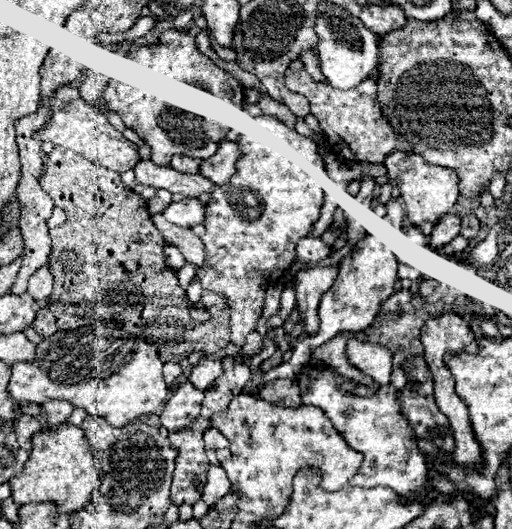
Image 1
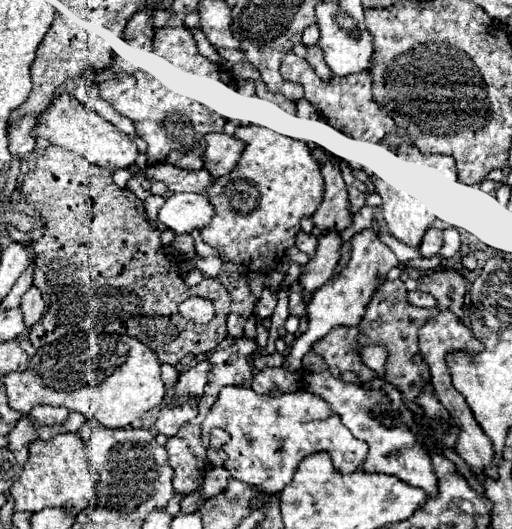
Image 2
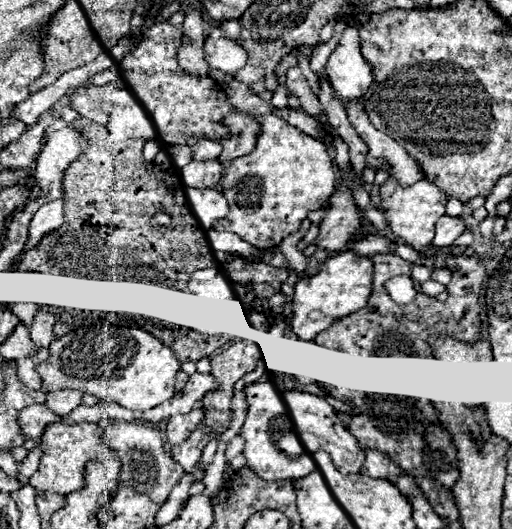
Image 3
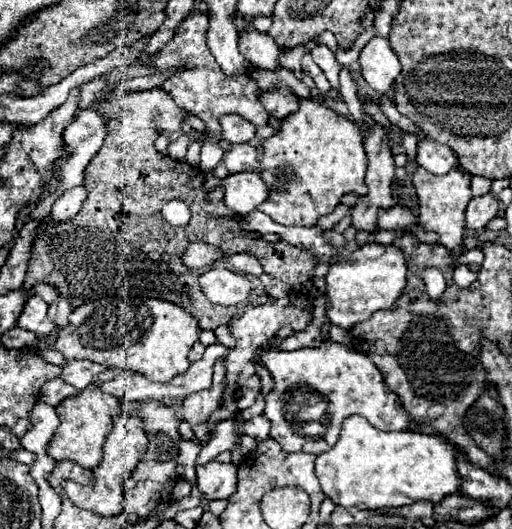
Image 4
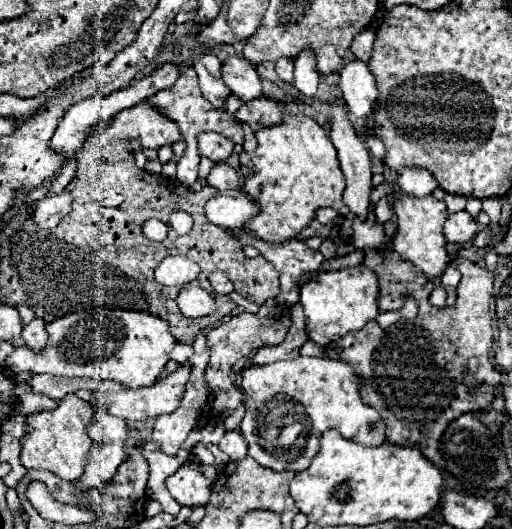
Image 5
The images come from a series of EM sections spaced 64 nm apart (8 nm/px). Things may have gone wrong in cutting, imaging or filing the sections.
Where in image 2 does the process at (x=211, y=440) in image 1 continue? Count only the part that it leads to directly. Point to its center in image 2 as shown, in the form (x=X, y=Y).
(x=218, y=437)

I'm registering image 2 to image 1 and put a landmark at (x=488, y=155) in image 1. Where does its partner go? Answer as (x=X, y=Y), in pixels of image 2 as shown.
(x=484, y=140)

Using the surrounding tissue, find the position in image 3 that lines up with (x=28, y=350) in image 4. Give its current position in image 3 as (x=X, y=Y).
(x=9, y=376)

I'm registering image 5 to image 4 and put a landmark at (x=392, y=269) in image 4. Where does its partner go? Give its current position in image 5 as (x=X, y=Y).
(x=368, y=288)

